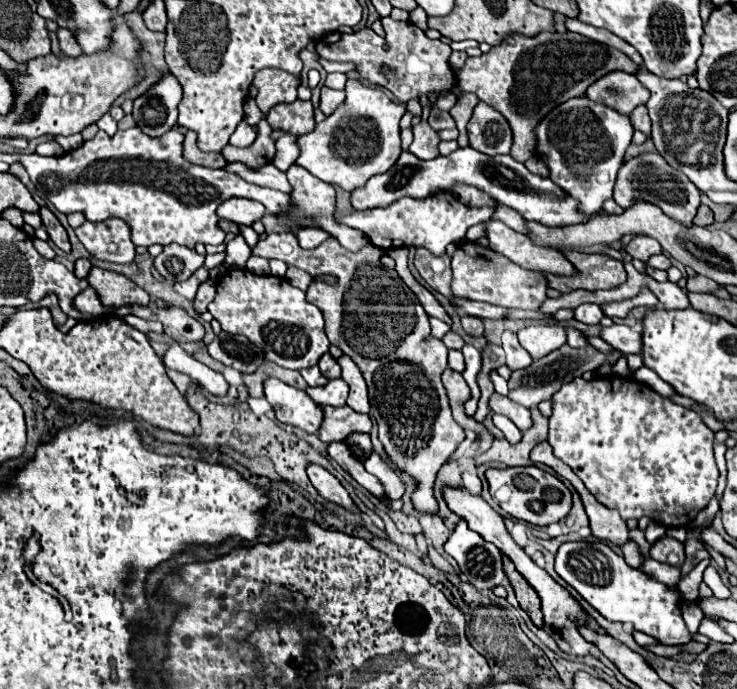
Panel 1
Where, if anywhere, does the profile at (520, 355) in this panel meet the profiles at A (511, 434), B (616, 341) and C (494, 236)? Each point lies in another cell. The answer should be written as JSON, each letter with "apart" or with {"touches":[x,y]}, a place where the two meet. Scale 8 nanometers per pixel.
{"A":"apart","B":"apart","C":"apart"}

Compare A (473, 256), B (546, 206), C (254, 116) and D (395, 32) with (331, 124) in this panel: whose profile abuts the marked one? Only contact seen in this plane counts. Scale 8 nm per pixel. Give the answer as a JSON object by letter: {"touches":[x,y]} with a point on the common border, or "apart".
{"A":"apart","B":{"touches":[378,173]},"C":"apart","D":{"touches":[397,100]}}

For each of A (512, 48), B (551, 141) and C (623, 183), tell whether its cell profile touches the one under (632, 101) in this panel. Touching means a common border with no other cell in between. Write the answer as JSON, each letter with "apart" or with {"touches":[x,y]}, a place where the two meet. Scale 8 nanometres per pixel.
{"A":{"touches":[606,74]},"B":{"touches":[607,106]},"C":"apart"}

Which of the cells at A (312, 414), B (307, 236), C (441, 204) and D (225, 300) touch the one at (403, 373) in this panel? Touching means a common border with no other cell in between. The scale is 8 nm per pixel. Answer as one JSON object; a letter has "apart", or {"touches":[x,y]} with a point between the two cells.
{"A":"apart","B":{"touches":[313,247]},"C":{"touches":[375,246]},"D":{"touches":[322,315]}}

